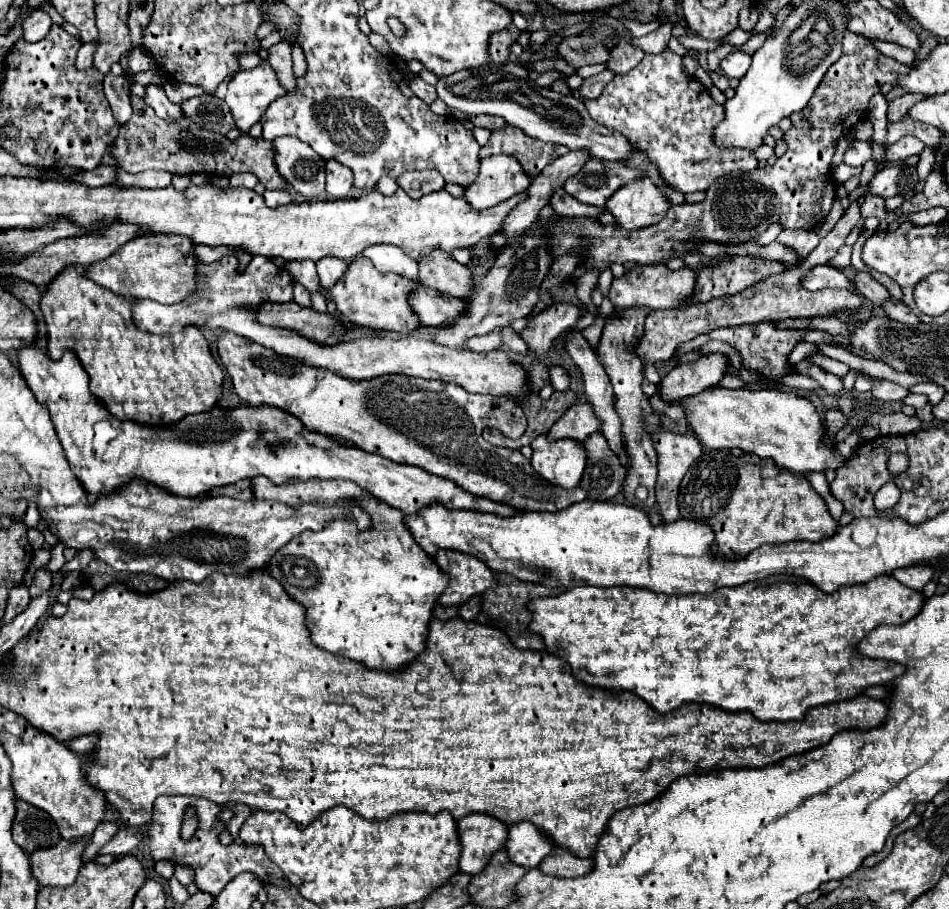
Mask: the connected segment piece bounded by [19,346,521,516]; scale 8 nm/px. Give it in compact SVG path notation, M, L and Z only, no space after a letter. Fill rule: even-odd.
M37 346L23 348L19 352L19 366L31 392L39 402L47 404L51 422L65 450L65 458L77 480L81 480L89 504L133 480L159 486L175 496L195 498L211 488L235 484L243 478L267 476L273 484L289 478L351 480L405 514L417 514L429 504L443 504L453 510L489 512L497 516L515 516L521 512L509 504L497 504L489 498L473 496L463 488L457 488L451 480L437 478L421 468L397 464L353 446L341 446L333 438L307 430L295 416L277 408L215 408L205 414L187 416L173 426L139 426L131 420L117 420L107 412L107 408L91 394L89 376L85 376L85 370L73 352L65 352L63 358L55 362L49 360L49 354ZM101 422L109 424L109 434L103 434L103 444L93 444L97 438L95 426Z

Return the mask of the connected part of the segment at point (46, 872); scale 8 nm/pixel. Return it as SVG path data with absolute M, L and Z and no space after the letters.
M87 838L77 844L69 840L61 840L55 848L31 852L29 860L31 860L31 870L33 870L33 878L37 880L37 886L65 888L73 884L79 868L83 866L81 852L87 842L89 842Z

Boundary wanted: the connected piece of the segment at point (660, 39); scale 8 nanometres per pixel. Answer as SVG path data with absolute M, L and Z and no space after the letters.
M665 22L665 24L661 24L655 32L647 34L647 36L641 36L641 38L635 38L635 36L633 36L629 42L631 42L635 48L643 50L645 54L661 54L663 50L667 50L669 38L671 38L671 24Z

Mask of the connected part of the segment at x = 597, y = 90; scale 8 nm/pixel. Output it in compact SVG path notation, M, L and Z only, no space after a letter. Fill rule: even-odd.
M601 72L601 74L597 74L597 76L591 76L591 78L585 78L585 82L581 84L581 88L577 90L579 94L581 94L581 98L583 100L593 100L593 98L597 98L597 96L601 96L601 92L603 92L603 88L605 88L605 84L609 82L613 78L613 72Z

